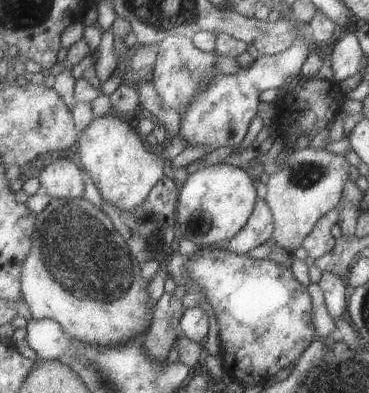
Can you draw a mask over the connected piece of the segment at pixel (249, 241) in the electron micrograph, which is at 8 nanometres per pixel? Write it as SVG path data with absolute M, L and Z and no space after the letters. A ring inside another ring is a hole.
M256 199L247 223L228 241L228 252L247 254L247 251L272 237L273 218L265 200Z

